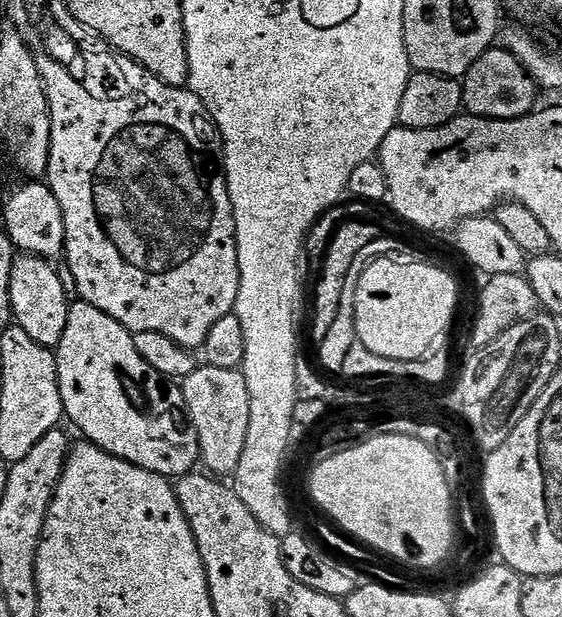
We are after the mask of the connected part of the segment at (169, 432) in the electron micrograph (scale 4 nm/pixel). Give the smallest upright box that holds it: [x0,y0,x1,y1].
[55,302,201,477]

